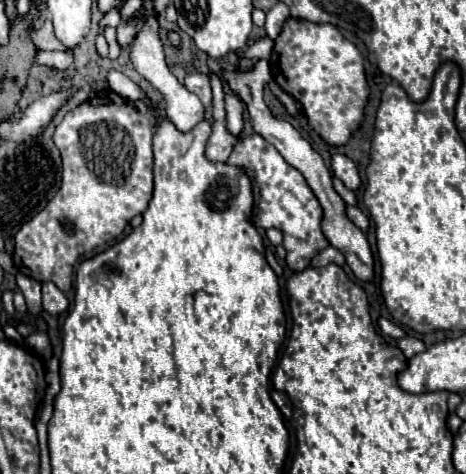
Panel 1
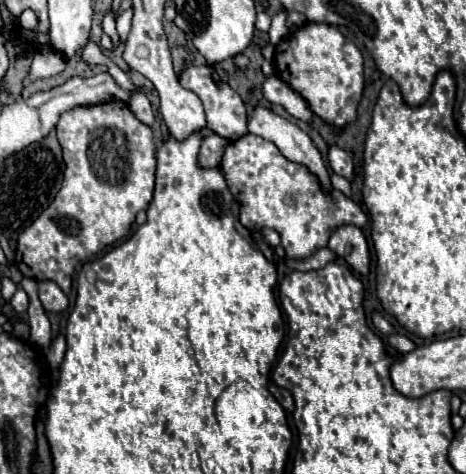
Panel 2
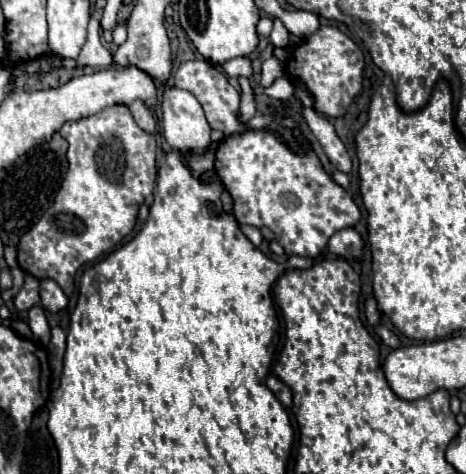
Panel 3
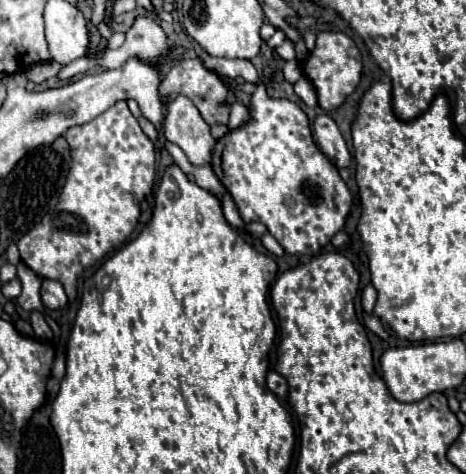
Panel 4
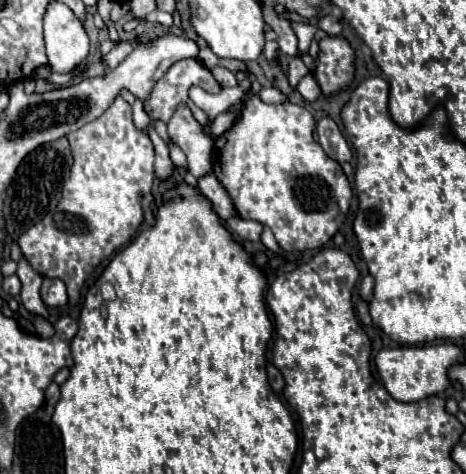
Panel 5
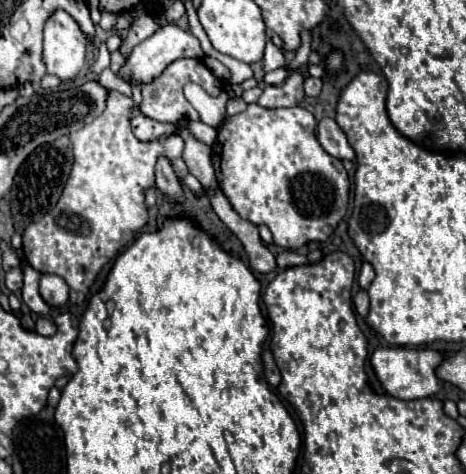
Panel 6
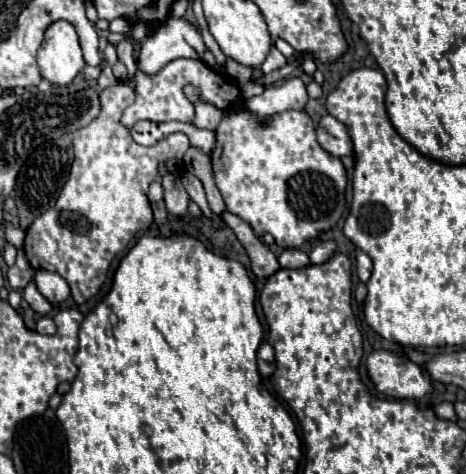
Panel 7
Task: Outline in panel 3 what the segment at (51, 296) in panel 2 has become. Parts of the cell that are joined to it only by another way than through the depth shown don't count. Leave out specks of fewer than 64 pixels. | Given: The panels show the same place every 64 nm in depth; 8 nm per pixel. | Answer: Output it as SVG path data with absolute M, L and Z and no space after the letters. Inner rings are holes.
M54 280L40 282L40 300L42 300L42 308L46 308L50 312L58 312L58 310L66 308L66 304L68 304L66 294Z

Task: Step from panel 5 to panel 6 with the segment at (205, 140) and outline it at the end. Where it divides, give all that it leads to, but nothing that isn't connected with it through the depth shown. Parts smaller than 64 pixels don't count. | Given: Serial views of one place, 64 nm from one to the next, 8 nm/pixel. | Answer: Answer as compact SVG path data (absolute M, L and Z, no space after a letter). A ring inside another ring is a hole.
M186 130L178 132L184 140L186 140L186 148L182 154L182 160L186 162L190 174L194 174L200 184L204 186L206 194L212 196L216 192L216 176L214 176L214 168L212 168L212 148L194 140Z

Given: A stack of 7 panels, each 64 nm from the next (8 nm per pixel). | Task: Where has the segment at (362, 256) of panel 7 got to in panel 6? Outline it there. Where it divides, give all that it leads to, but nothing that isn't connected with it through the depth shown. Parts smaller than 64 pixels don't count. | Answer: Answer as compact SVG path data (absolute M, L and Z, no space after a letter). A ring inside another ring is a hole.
M364 260L362 262L362 268L360 268L360 274L358 274L358 284L360 284L360 288L368 288L368 284L372 282L372 276L374 276L374 272L372 272L372 266Z

